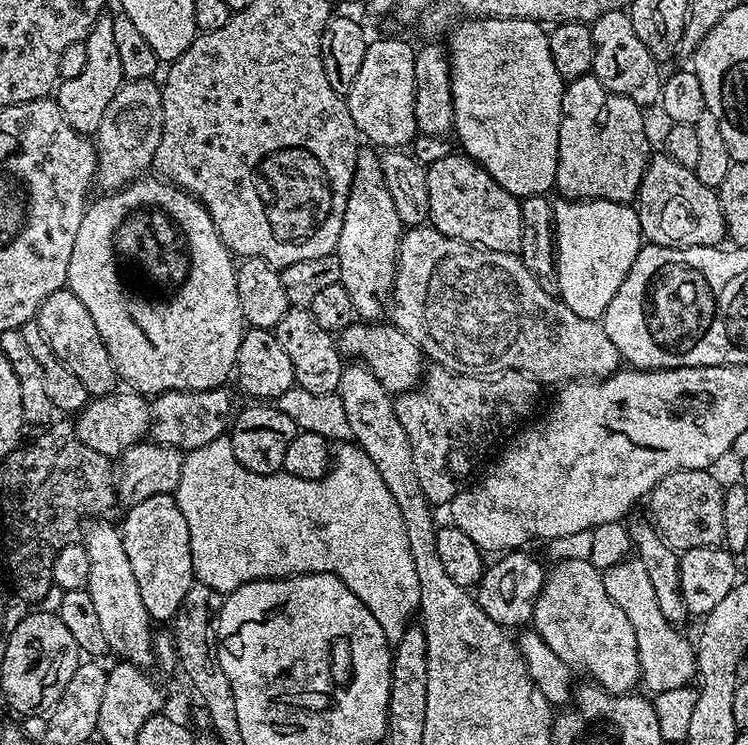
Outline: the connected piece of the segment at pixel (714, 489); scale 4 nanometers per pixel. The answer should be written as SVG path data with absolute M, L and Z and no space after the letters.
M686 468L678 472L670 472L655 488L651 489L650 516L657 529L664 530L668 524L668 516L676 516L672 520L672 529L666 532L673 549L710 548L719 545L725 539L725 489L710 473L711 471L702 468Z

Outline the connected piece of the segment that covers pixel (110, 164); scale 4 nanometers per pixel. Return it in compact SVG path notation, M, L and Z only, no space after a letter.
M156 80L125 81L111 99L110 106L102 114L102 122L94 133L96 145L96 175L94 177L95 187L101 188L104 194L115 194L127 189L133 182L145 175L147 168L151 169L154 157L158 150L158 142L162 138L164 129L164 100L163 89Z

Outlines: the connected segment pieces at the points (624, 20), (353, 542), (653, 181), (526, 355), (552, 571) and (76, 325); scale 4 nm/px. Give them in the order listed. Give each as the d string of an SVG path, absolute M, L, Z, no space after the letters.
M627 11L612 12L601 15L599 20L591 21L592 38L595 44L593 50L593 64L591 75L607 92L613 92L619 96L630 98L639 104L641 109L648 110L651 104L655 105L660 99L662 87L661 65L642 46L642 38L634 34L631 15Z
M224 434L206 442L206 446L191 449L185 455L174 499L190 530L192 570L195 579L216 594L227 594L246 582L270 576L333 572L358 594L366 610L374 614L388 641L395 642L409 628L408 619L417 615L420 606L418 574L407 542L401 505L386 490L376 463L363 448L352 442L341 443L338 448L328 475L321 480L303 480L301 476L287 474L254 474L238 462L232 441Z
M666 154L659 155L651 157L638 193L638 215L643 239L663 248L714 248L723 245L724 236L726 240L729 231L717 189L702 186L693 169L674 162Z
M412 226L403 233L399 243L398 259L395 261L395 266L394 287L390 292L390 300L391 298L393 300L393 304L392 300L390 304L390 316L392 312L392 317L390 317L391 323L399 328L401 332L408 328L404 335L409 340L413 340L421 353L427 359L429 356L432 362L435 362L437 365L459 370L465 374L488 374L493 370L515 368L517 372L531 372L537 380L545 385L556 384L555 386L563 385L565 382L580 382L585 378L611 376L613 372L621 367L622 357L620 351L616 349L614 342L610 342L610 338L606 338L606 330L603 323L587 320L586 318L578 318L578 314L574 314L574 310L567 308L563 300L546 294L546 290L542 290L542 286L538 286L538 282L532 277L530 270L526 270L526 266L519 255L511 252L495 252L494 250L479 248L477 244L467 244L461 240L450 238L431 226Z
M569 555L568 560L560 560L553 568L547 569L544 585L536 599L532 611L531 627L577 673L585 672L587 679L596 687L604 689L612 696L627 696L641 687L641 670L638 642L635 640L634 626L630 618L606 594L604 572L592 565L591 559L580 559Z
M71 287L59 288L46 302L42 302L38 313L38 323L44 337L50 342L54 354L65 366L86 386L93 397L106 396L117 387L116 367L112 365L110 354L98 334L98 326L94 326L94 318L90 318L90 310L82 306L79 297L72 293Z

